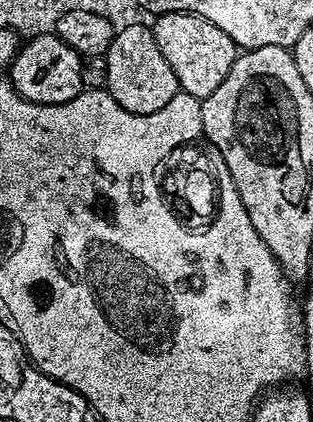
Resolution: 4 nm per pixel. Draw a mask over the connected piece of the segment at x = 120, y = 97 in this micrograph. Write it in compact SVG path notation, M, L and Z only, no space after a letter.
M133 24L132 27L116 29L113 44L105 55L107 62L107 86L106 93L113 96L113 100L122 110L128 110L130 114L152 114L169 100L173 100L175 94L180 93L177 76L173 76L173 68L169 68L169 60L161 56L161 48L157 48L155 31L150 26Z

